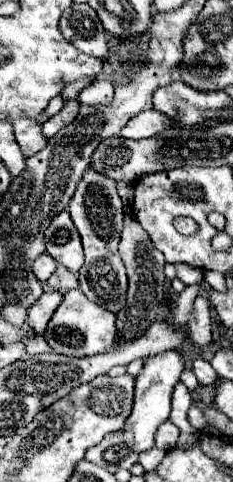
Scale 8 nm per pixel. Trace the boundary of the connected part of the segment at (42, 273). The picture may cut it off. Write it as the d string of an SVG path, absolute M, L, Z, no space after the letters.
M42 253L42 255L34 261L32 269L34 269L36 279L38 279L40 283L44 283L44 281L46 281L54 271L56 271L56 263L54 263L54 259L50 259L50 255Z

